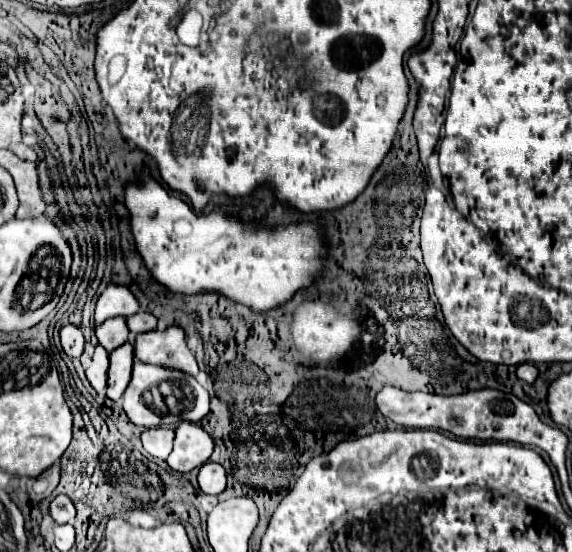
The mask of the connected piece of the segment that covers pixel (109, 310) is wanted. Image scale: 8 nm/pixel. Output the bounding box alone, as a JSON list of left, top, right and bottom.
[94,283,140,325]

